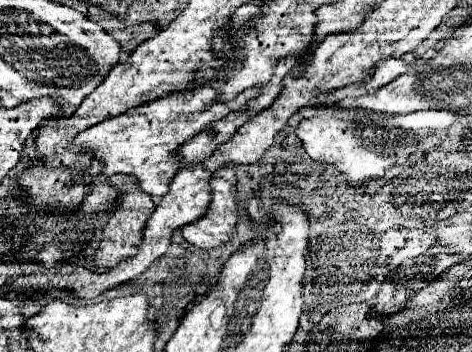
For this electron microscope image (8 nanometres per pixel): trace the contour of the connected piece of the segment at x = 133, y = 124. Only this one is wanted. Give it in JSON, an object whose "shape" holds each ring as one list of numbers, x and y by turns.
{"shape":[[205,85,189,89,189,93,169,93,169,97,161,97,149,105,141,105,129,113,111,117,101,125,93,125,81,131,77,135,77,141,73,141,73,149,89,149,89,153,93,153,93,159,99,159,103,163,103,175,135,175,141,181,141,189,145,193,161,197,167,193,169,183,179,169,179,163,175,161,175,149,205,129,209,123,227,117,231,111,243,109,247,101,257,95,259,87,253,87,233,101,217,103,215,91]]}

